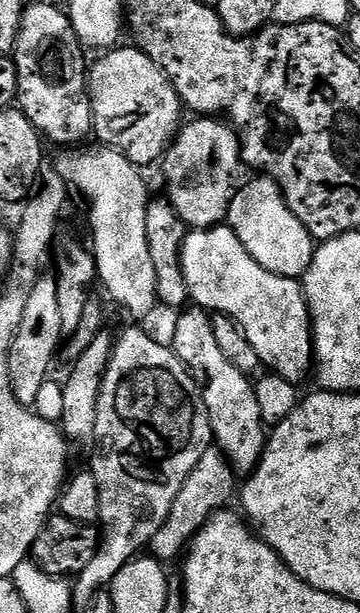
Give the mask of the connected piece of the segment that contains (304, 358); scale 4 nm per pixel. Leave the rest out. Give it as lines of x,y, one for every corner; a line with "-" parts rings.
228,225
209,227
203,231
191,230
182,246
182,272
184,281
190,290
191,300
197,306
210,313
227,315
235,319
238,328
248,337
252,349
256,349
258,362
273,374
302,385
306,378
311,378
314,361
314,324
310,321
310,306
306,300
303,284
296,279
280,277
264,265
260,265
248,253
248,249
236,237
236,233

